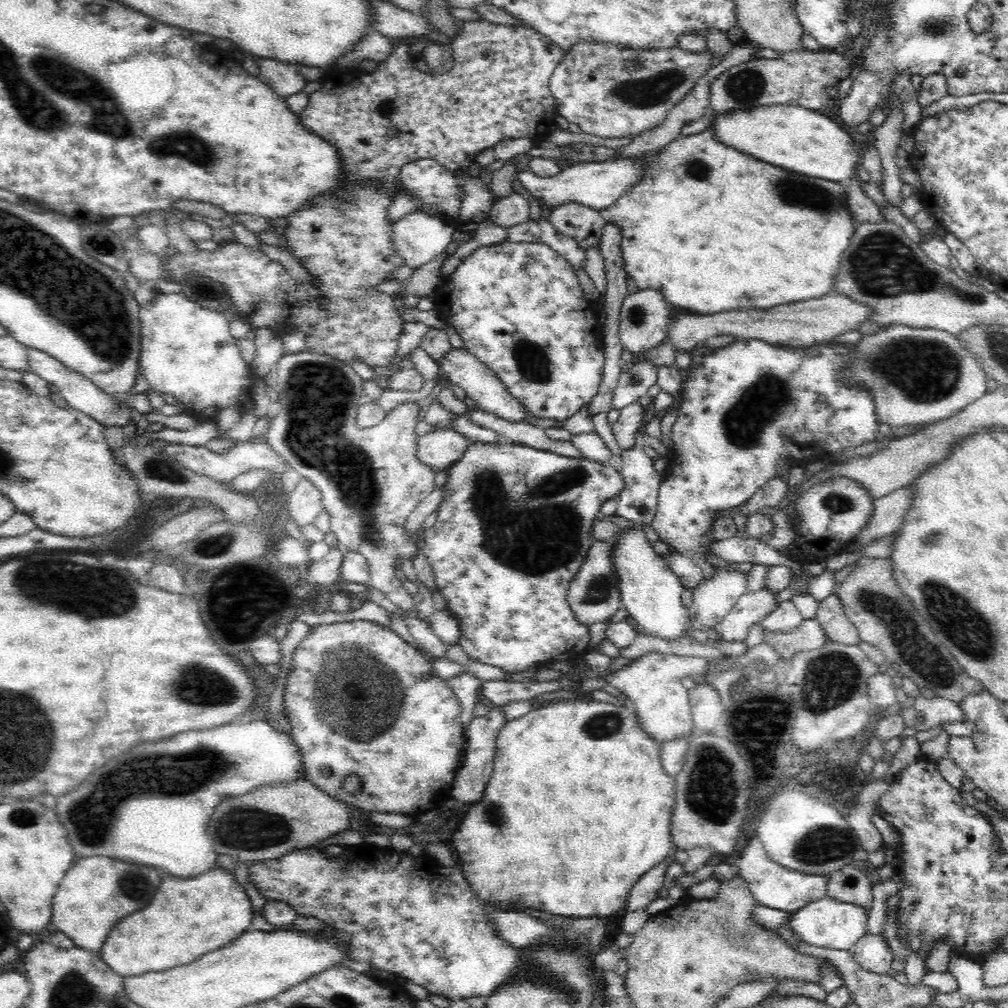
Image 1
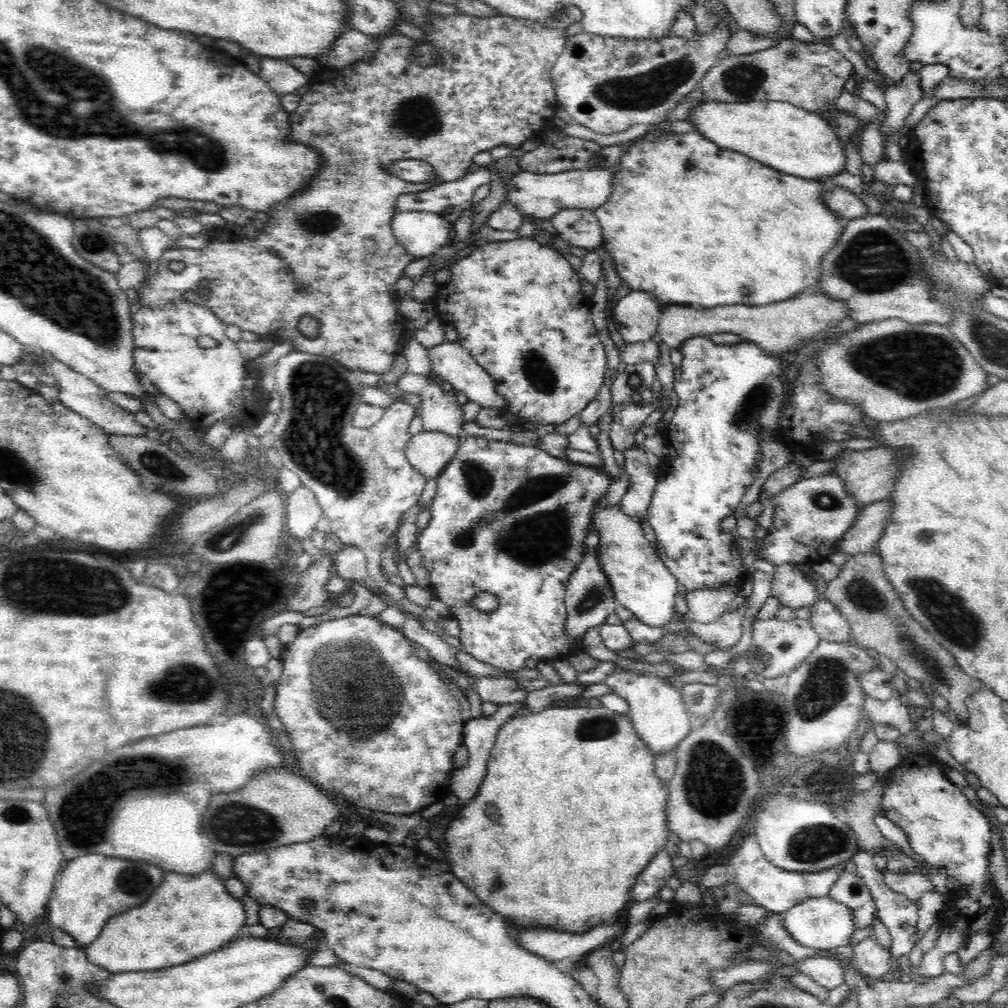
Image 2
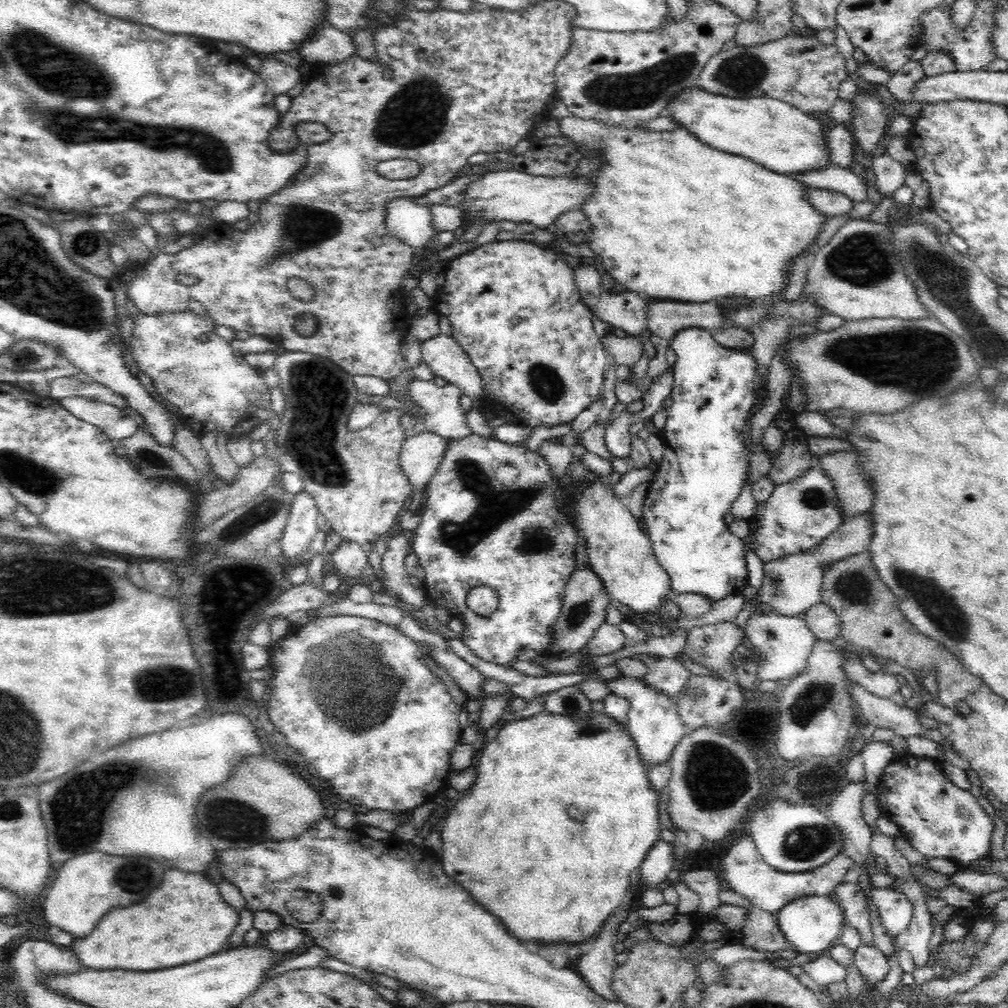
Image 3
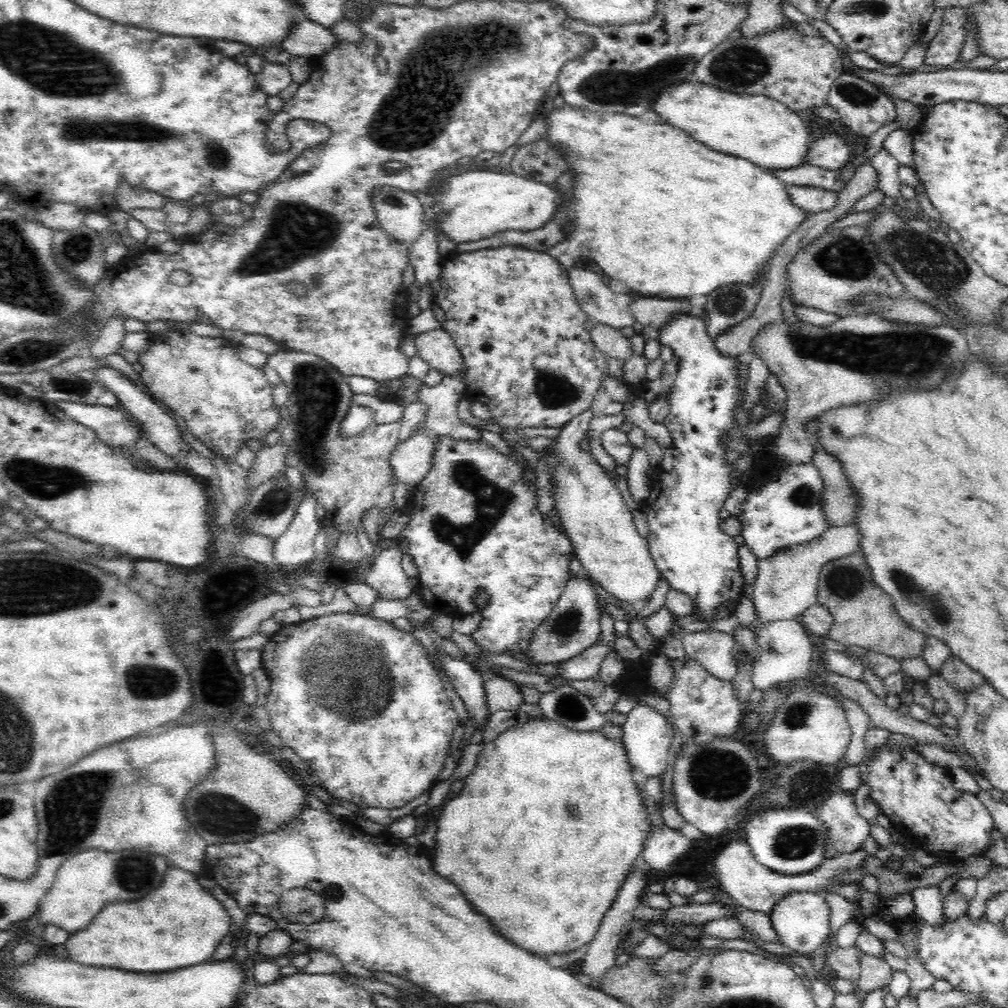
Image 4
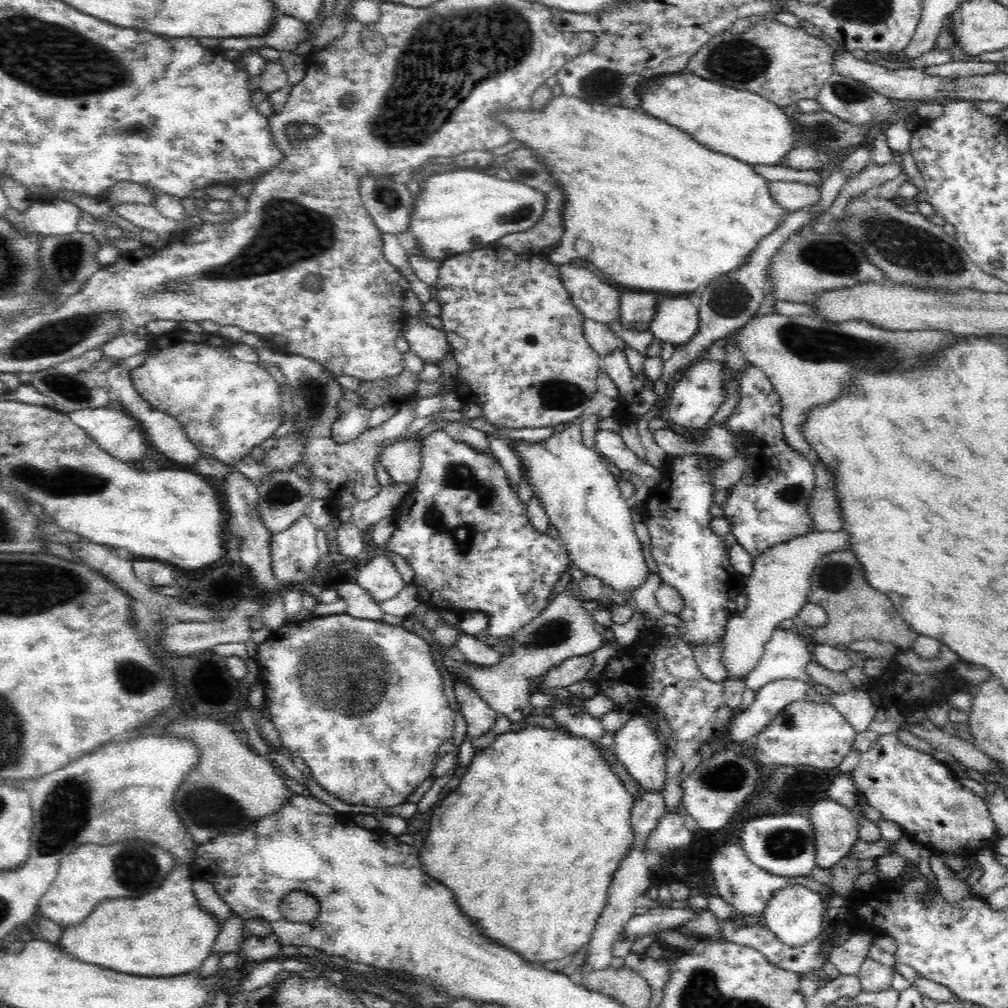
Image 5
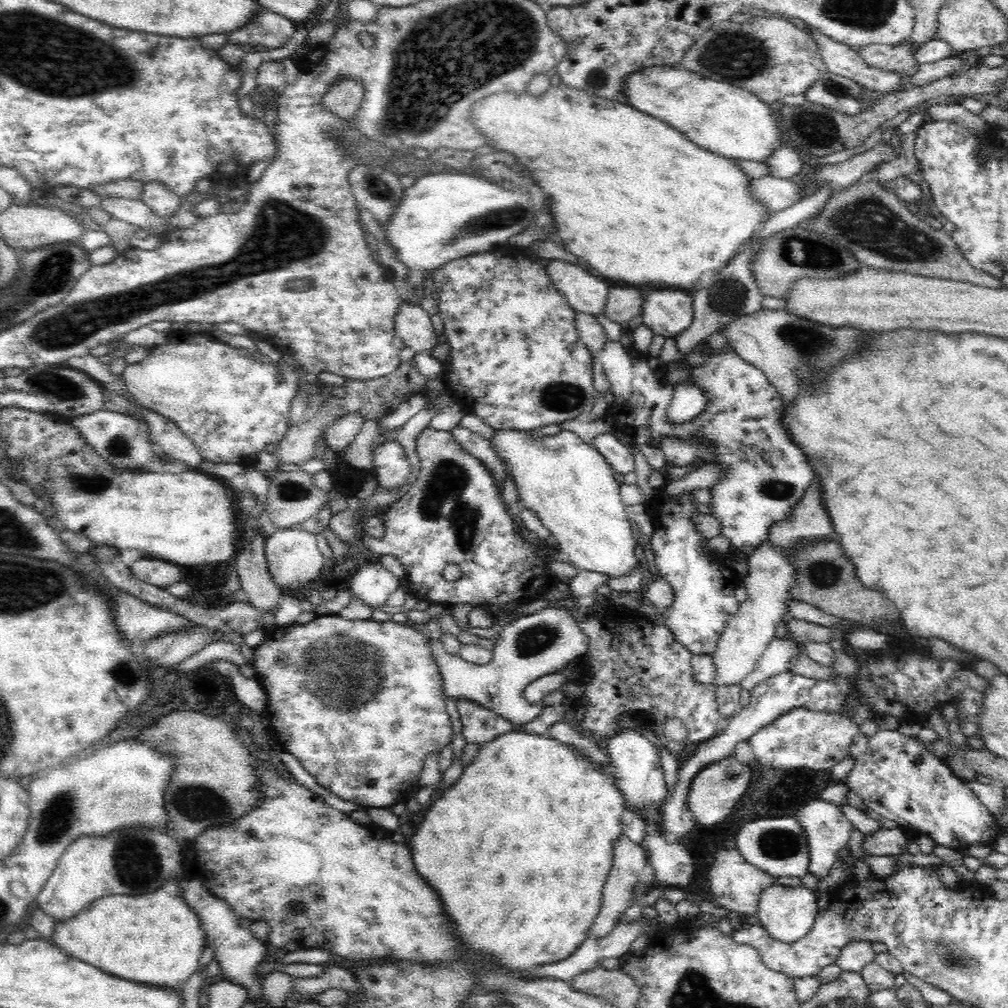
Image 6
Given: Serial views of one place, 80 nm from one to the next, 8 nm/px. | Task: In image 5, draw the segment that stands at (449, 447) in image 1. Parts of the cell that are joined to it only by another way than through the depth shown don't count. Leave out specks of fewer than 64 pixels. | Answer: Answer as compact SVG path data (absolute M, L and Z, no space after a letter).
M395 440L380 454L380 464L384 465L392 481L414 482L422 470L422 440Z

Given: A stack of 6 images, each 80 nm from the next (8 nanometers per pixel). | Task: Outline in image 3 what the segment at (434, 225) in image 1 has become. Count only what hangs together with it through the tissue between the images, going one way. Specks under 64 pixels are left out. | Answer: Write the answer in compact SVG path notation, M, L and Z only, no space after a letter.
M408 196L392 198L386 204L384 224L394 240L416 251L437 241L439 233L432 225L430 209L412 202Z

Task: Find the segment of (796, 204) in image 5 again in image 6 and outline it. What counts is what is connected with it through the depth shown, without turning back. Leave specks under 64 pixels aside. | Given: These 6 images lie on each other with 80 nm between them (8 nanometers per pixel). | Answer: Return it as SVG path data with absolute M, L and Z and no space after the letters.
M752 178L750 180L750 193L768 207L768 218L780 210L790 208L804 198L804 188L789 178Z

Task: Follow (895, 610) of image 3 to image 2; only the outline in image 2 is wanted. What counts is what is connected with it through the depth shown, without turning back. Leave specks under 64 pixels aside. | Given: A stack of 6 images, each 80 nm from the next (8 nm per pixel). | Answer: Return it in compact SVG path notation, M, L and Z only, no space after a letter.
M871 551L858 553L852 555L840 569L840 574L828 582L825 598L834 603L850 623L850 640L860 647L874 648L880 655L894 660L897 668L910 678L924 682L944 697L954 714L958 715L958 720L965 722L968 719L966 699L984 688L985 684L966 674L955 656L926 631L918 620L910 616L902 603L902 597L884 573L882 557Z

